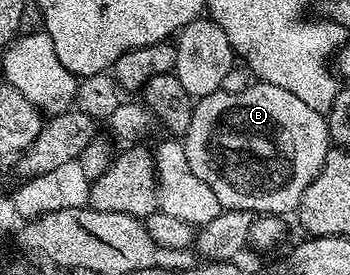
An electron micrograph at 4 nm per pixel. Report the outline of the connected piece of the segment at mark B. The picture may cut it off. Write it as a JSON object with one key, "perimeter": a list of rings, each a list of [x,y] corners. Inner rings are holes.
{"perimeter":[[[260,81],[249,84],[242,92],[226,92],[218,89],[212,95],[197,99],[192,112],[192,124],[188,124],[188,132],[184,136],[184,145],[188,164],[192,164],[192,172],[196,172],[196,176],[200,176],[200,180],[204,180],[204,184],[208,184],[208,188],[212,188],[212,192],[216,192],[216,200],[220,200],[222,207],[227,210],[253,210],[259,215],[277,214],[279,216],[286,216],[289,210],[290,213],[297,211],[300,196],[304,196],[304,188],[308,188],[308,184],[312,184],[312,180],[316,180],[316,176],[332,148],[330,123],[323,114],[308,108],[308,104],[304,104],[304,100],[298,99],[297,96],[292,96],[292,92],[284,92],[284,88],[276,88],[276,84]]]}

